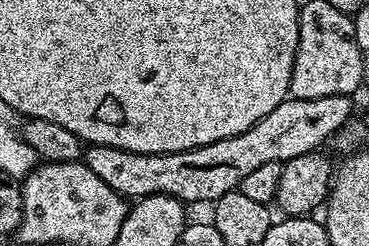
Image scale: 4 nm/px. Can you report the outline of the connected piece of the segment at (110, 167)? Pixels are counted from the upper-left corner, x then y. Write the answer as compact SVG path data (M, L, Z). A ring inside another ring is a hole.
M334 95L333 97L313 97L312 99L292 99L287 98L273 113L261 117L245 133L237 134L236 137L223 138L221 141L211 145L198 147L195 150L178 151L171 154L141 154L117 149L113 146L97 146L90 144L85 150L82 162L86 167L93 170L93 173L109 185L114 192L126 199L140 199L151 195L173 196L186 204L191 203L214 203L227 192L234 191L245 179L246 174L253 173L258 166L265 165L266 162L277 161L285 163L293 157L299 157L302 153L318 150L323 143L334 138L335 132L342 127L348 126L347 118L351 115L350 95Z

